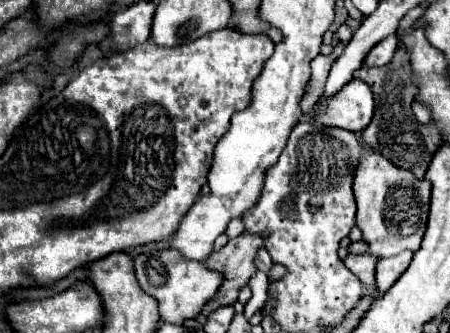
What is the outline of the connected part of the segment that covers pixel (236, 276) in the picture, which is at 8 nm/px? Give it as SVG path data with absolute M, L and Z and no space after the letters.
M244 231L242 235L230 239L220 251L212 253L204 265L208 269L220 271L224 275L224 283L216 291L216 295L202 307L202 315L206 317L210 311L222 305L234 305L238 291L248 285L248 279L256 273L254 259L258 249L264 247L264 235L254 235Z

